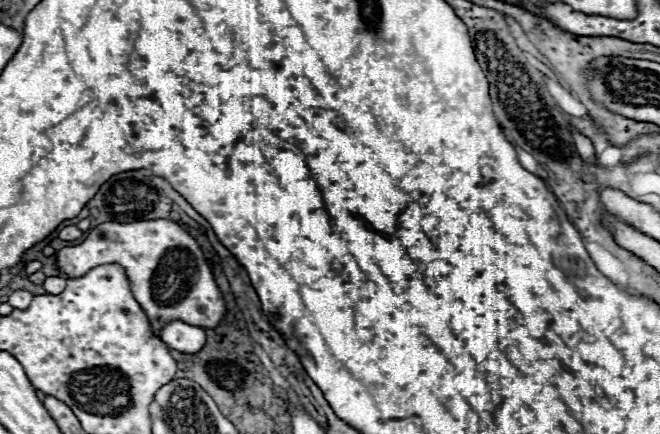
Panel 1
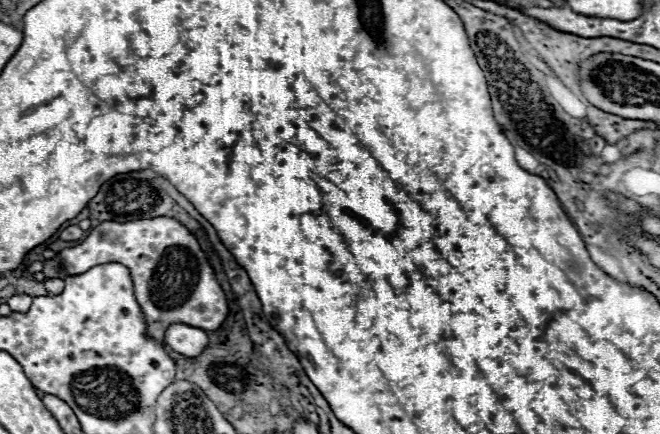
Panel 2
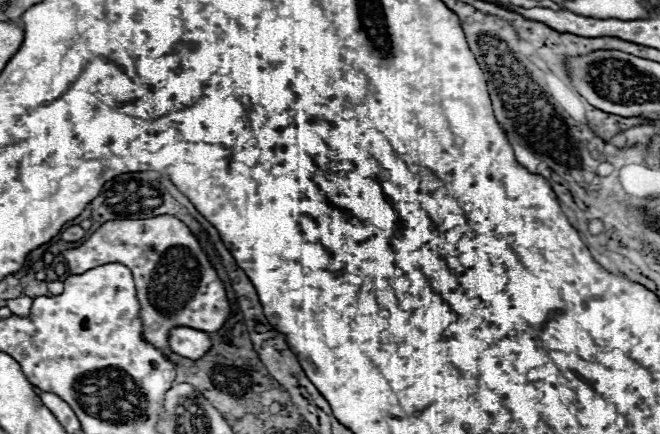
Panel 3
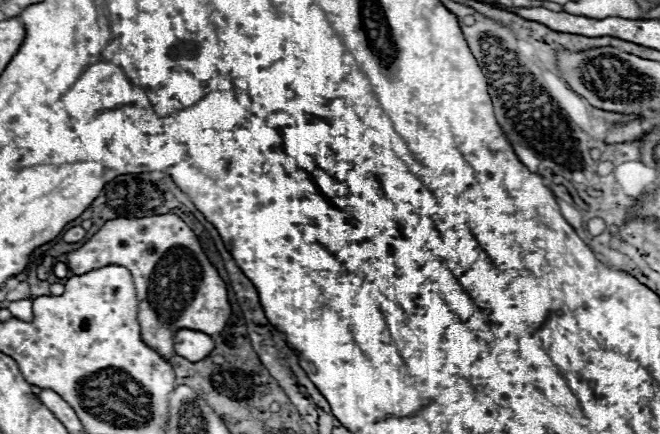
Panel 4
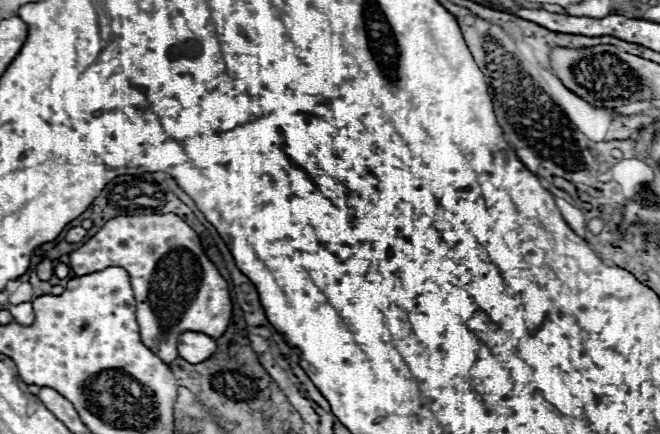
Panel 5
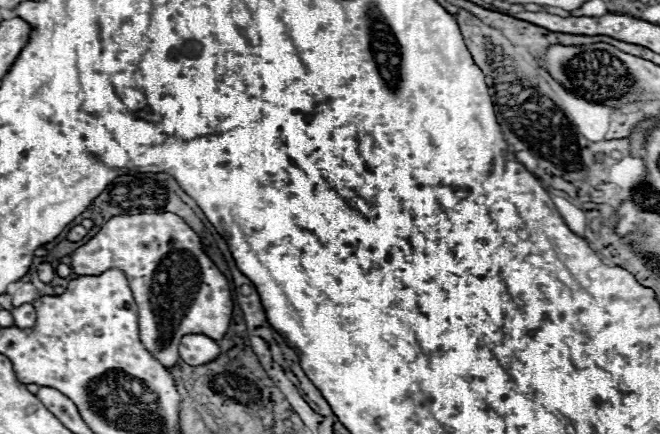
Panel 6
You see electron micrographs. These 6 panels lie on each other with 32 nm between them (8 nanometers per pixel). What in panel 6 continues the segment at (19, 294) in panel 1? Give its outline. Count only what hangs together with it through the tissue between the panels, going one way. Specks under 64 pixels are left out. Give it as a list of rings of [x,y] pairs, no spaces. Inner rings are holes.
[[[24,304],[24,306],[14,308],[12,310],[12,316],[14,316],[14,322],[16,322],[18,328],[30,330],[36,324],[36,312],[34,312],[34,308],[30,304]]]

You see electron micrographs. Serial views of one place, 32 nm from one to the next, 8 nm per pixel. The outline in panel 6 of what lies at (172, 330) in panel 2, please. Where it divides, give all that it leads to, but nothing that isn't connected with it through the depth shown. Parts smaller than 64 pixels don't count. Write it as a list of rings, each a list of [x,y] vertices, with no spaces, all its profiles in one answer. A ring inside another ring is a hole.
[[[188,334],[180,344],[180,358],[190,366],[208,364],[210,360],[214,360],[214,356],[218,356],[218,352],[218,344],[204,334]]]

